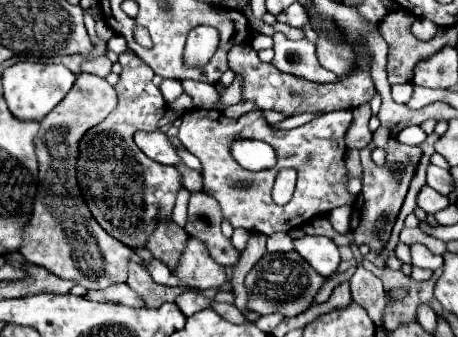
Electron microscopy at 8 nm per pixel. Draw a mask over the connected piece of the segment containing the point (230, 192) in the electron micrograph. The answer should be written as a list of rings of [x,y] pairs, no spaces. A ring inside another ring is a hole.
[[[194,108],[186,114],[182,114],[182,124],[178,128],[178,140],[188,152],[192,152],[200,160],[200,164],[202,164],[202,192],[206,192],[218,200],[224,220],[228,220],[232,224],[232,228],[244,228],[248,232],[258,232],[258,234],[270,236],[276,232],[290,232],[296,226],[306,224],[310,218],[324,216],[338,206],[352,204],[352,196],[346,192],[348,178],[346,178],[346,166],[344,166],[344,154],[346,154],[344,134],[350,124],[352,124],[352,110],[336,110],[336,112],[322,114],[322,116],[314,118],[312,122],[298,126],[294,130],[272,130],[268,126],[268,122],[262,118],[260,110],[252,110],[244,116],[240,116],[238,120],[234,120],[234,118],[226,118],[218,110],[196,110]],[[236,138],[254,138],[254,140],[262,140],[262,142],[270,144],[276,152],[276,164],[272,168],[266,168],[260,172],[248,172],[248,170],[240,168],[238,162],[230,154],[230,144]],[[284,168],[294,168],[298,174],[298,180],[296,180],[296,190],[294,190],[292,200],[284,206],[278,206],[278,204],[274,204],[270,194],[272,194],[276,174]]]

